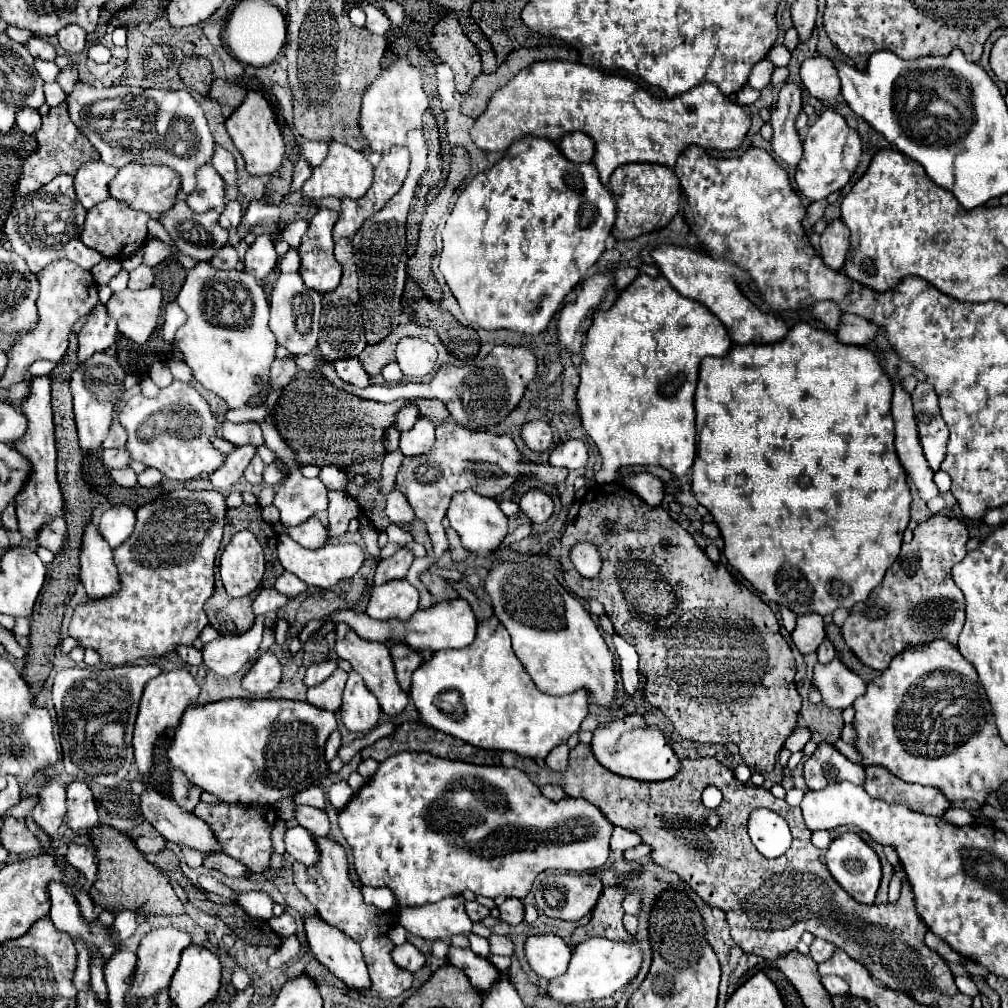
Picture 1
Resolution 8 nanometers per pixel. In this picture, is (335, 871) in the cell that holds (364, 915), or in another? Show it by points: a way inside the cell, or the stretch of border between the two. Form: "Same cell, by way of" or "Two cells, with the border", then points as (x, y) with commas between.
Same cell, by way of (339, 901)

